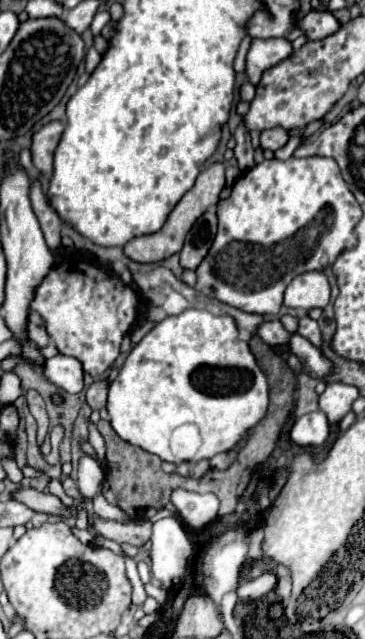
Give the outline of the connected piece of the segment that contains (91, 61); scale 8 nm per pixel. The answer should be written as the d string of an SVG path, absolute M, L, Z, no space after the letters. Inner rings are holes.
M92 46L86 52L85 56L85 70L91 74L101 61L101 54L96 51L96 48Z

